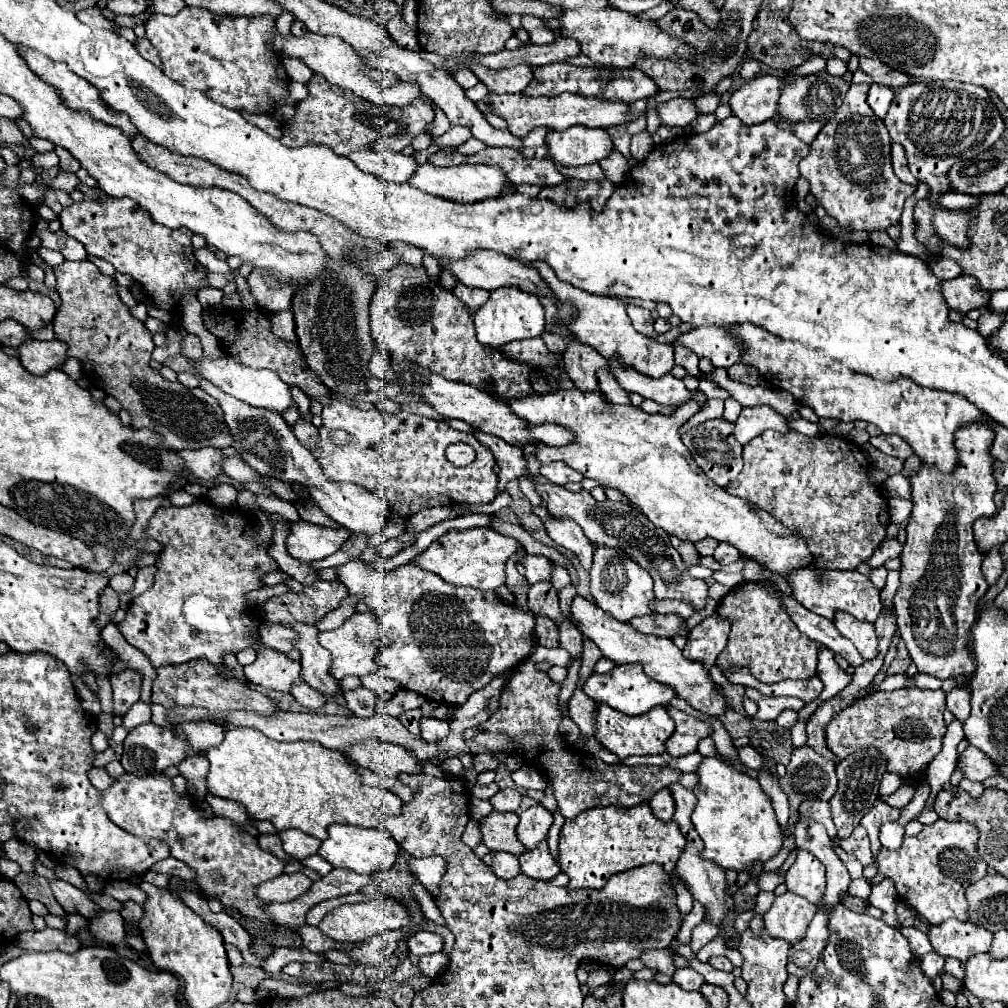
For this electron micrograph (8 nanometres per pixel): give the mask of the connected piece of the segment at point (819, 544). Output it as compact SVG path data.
M766 430L744 446L742 458L744 468L738 478L726 486L728 494L754 502L758 508L772 514L784 526L792 528L792 532L804 536L820 568L856 570L856 566L868 560L878 544L886 538L886 526L890 522L888 504L882 496L882 488L878 488L868 478L866 456L854 442L832 434L808 438L794 430L790 430L788 434L776 434L776 430Z

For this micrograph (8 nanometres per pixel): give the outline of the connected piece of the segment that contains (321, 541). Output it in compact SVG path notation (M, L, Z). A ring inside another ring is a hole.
M296 522L292 524L290 536L286 539L286 548L290 556L294 556L300 562L314 562L322 560L348 540L352 532L343 527L335 529L324 526L316 526L310 522Z

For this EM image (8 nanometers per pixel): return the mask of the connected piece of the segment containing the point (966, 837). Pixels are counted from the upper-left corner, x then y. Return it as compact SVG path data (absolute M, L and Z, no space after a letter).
M936 820L934 824L924 826L916 836L904 836L898 850L880 848L876 864L878 874L870 884L878 884L884 878L890 878L896 886L896 892L902 902L916 908L916 912L926 918L932 926L948 920L968 920L968 900L966 888L972 882L978 882L986 876L986 862L978 854L978 830L968 822L948 822Z

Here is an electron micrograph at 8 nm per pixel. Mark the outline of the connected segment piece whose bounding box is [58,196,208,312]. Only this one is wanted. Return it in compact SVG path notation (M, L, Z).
M86 198L84 202L74 202L72 206L64 208L60 214L58 214L58 220L62 224L62 230L66 234L70 234L72 238L76 238L80 244L84 244L86 252L92 254L92 256L98 256L98 258L104 258L106 262L110 262L118 272L122 274L128 274L132 276L146 292L146 296L162 310L166 312L174 312L182 298L188 294L188 292L194 292L198 294L198 290L206 288L208 286L208 270L194 258L194 248L192 248L192 232L188 228L166 228L158 222L154 222L150 218L150 214L138 206L136 202L132 202L130 198L104 198L104 202L92 202L90 198Z

